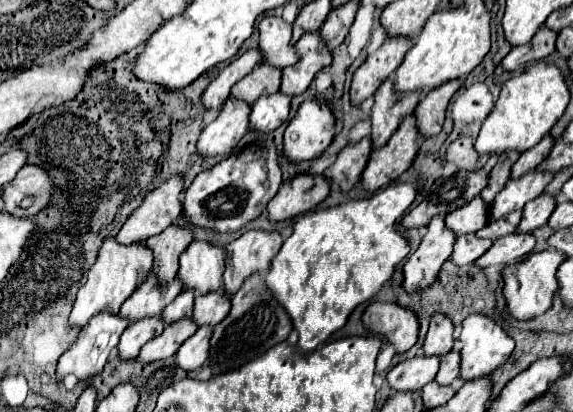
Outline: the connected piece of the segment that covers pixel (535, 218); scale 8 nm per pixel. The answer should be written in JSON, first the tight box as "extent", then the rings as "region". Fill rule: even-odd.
{"extent":[517,194,557,234],"region":[[[541,194],[539,198],[527,202],[523,208],[523,218],[517,228],[517,234],[531,234],[537,228],[541,228],[543,224],[547,224],[551,212],[555,210],[555,204],[557,202],[549,194]]]}

